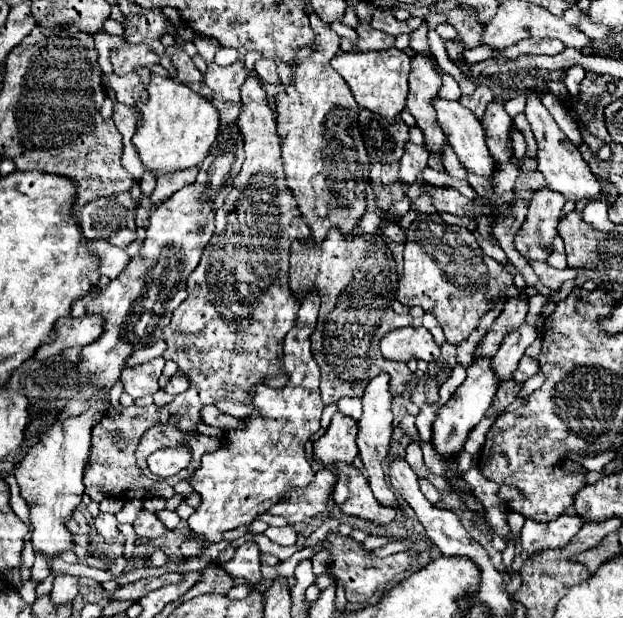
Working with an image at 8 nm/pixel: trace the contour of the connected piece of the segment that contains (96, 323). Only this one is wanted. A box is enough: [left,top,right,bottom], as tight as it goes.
[35,314,105,358]

